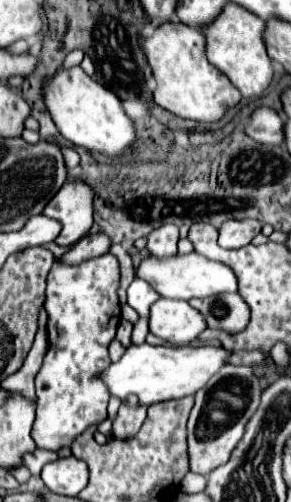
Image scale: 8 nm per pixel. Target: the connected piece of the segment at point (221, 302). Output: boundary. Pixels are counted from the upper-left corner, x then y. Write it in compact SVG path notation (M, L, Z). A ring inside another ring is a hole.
M237 293L213 295L207 299L191 299L189 303L205 317L209 329L239 333L249 323L249 307Z

